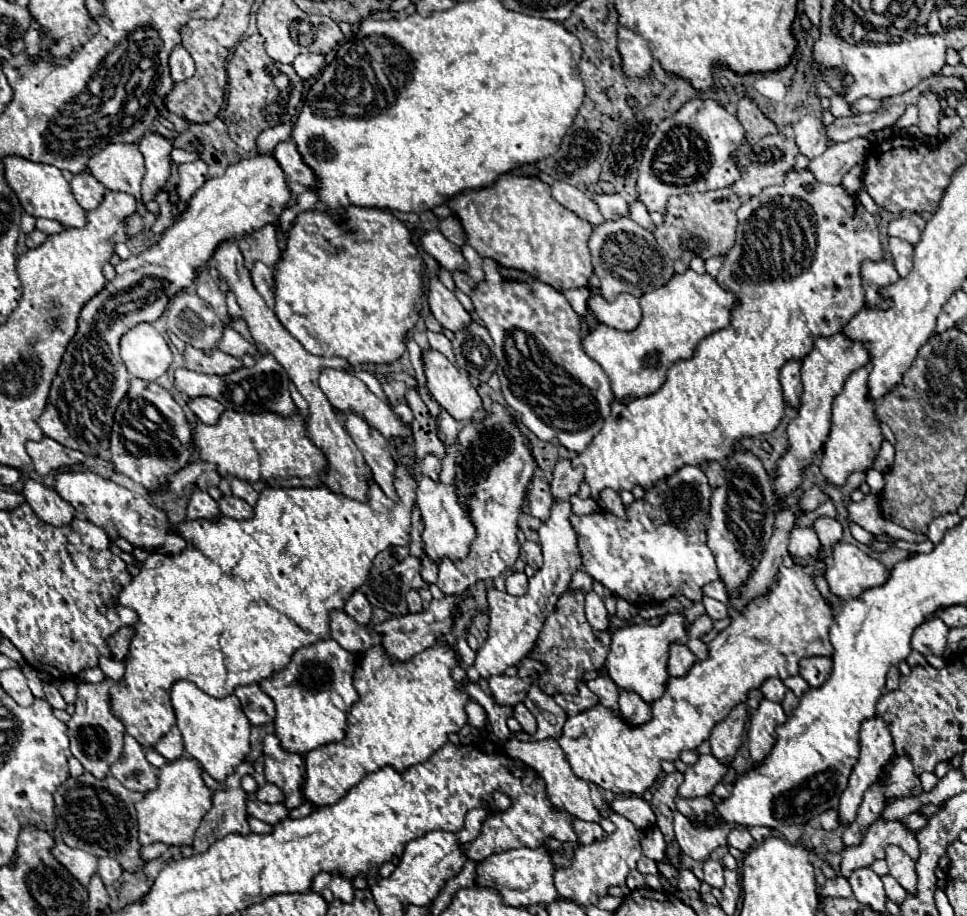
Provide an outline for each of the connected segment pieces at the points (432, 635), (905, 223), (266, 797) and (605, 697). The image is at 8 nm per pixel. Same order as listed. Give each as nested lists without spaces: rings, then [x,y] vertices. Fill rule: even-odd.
[[[445,597],[441,601],[431,601],[427,611],[413,613],[413,615],[407,615],[407,617],[401,617],[401,619],[387,619],[385,623],[375,625],[373,631],[381,635],[381,647],[387,653],[387,657],[391,661],[403,661],[405,663],[413,655],[429,649],[441,633],[447,633],[451,629],[453,619],[449,617],[449,613],[453,615],[453,609],[457,607],[457,603],[459,603],[459,597]]]
[[[903,213],[899,219],[893,219],[889,223],[889,237],[899,237],[911,245],[915,245],[921,237],[921,231],[925,229],[925,219],[917,213]]]
[[[265,783],[265,787],[261,787],[257,791],[257,799],[265,801],[265,803],[281,803],[283,801],[283,791],[273,783]]]
[[[603,671],[597,679],[593,679],[593,681],[589,681],[587,683],[589,685],[589,689],[599,697],[599,701],[601,701],[601,705],[605,705],[605,707],[613,707],[615,711],[617,711],[617,695],[619,695],[619,687],[613,683],[613,679]]]

